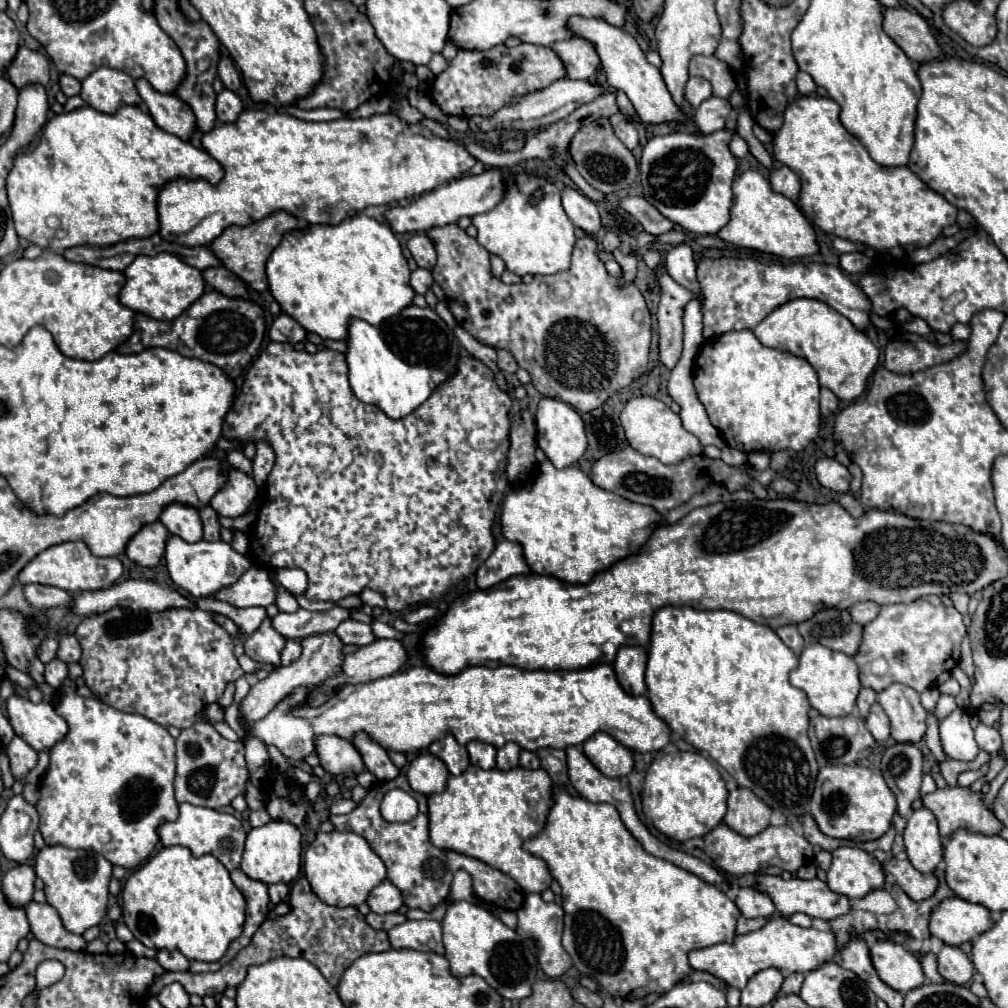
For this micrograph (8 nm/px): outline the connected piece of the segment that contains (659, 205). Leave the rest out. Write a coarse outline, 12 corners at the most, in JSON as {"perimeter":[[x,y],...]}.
{"perimeter":[[735,132],[653,136],[643,196],[693,234],[729,222]]}

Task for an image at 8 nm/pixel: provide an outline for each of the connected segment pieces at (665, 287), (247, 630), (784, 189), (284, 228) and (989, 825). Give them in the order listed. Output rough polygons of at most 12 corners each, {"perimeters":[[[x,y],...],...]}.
{"perimeters":[[[663,268],[655,274],[659,356],[675,368],[683,346],[683,308],[691,292]],[[199,598],[201,610],[231,618],[239,640],[249,638],[267,618],[265,608],[235,608]],[[787,166],[771,170],[775,192],[793,202],[801,192],[799,176]],[[275,212],[229,226],[209,248],[249,288],[267,290],[267,258],[299,222]],[[945,786],[923,796],[941,836],[999,834],[981,792]]]}

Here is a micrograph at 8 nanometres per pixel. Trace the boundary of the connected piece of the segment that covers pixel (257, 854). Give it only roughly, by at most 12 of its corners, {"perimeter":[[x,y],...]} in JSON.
{"perimeter":[[273,820],[247,834],[241,870],[289,884],[301,868],[301,832]]}

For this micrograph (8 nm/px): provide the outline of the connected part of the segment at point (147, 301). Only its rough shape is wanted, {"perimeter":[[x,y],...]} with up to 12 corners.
{"perimeter":[[137,256],[121,304],[155,320],[183,314],[205,290],[177,256]]}

